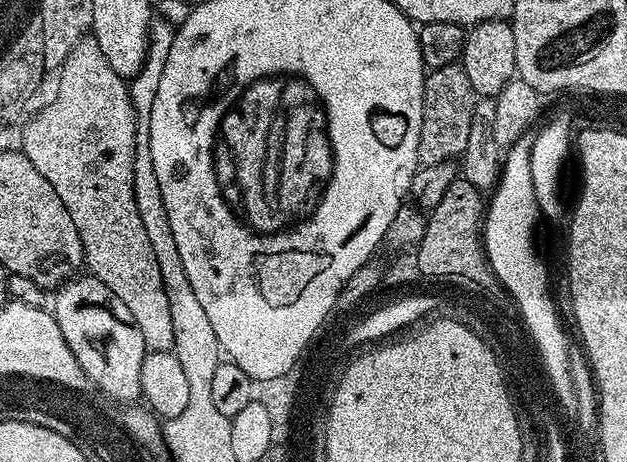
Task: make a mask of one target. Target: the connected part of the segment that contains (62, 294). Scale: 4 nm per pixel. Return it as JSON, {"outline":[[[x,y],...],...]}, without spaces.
{"outline":[[[81,275],[66,280],[52,293],[53,317],[90,385],[94,384],[113,400],[138,399],[141,396],[141,363],[147,351],[143,334],[139,334],[139,326],[122,300],[115,298],[115,294],[95,277]]]}

